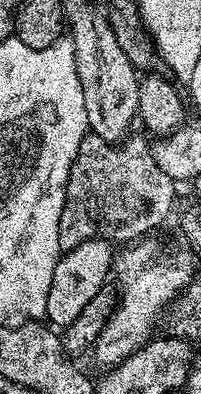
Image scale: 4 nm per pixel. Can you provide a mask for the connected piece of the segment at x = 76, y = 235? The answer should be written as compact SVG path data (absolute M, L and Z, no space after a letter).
M89 133L82 140L78 156L70 168L66 200L58 224L58 244L61 251L73 250L78 248L78 244L86 244L86 240L95 238L105 238L113 244L132 244L151 235L148 234L151 230L158 229L167 220L168 213L176 202L178 186L170 176L166 176L166 172L162 172L162 168L158 168L158 160L154 160L149 139L144 138L129 136L124 141L115 143Z

